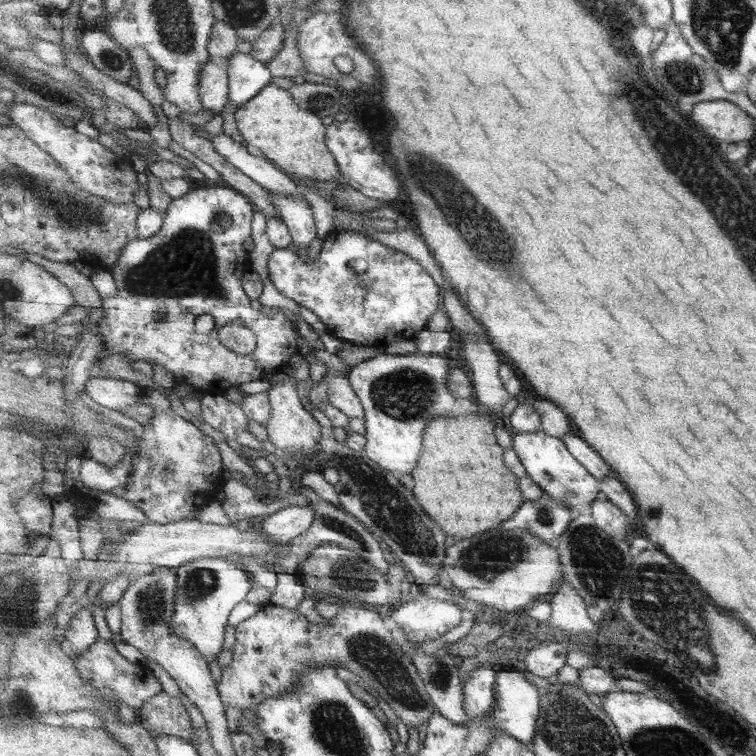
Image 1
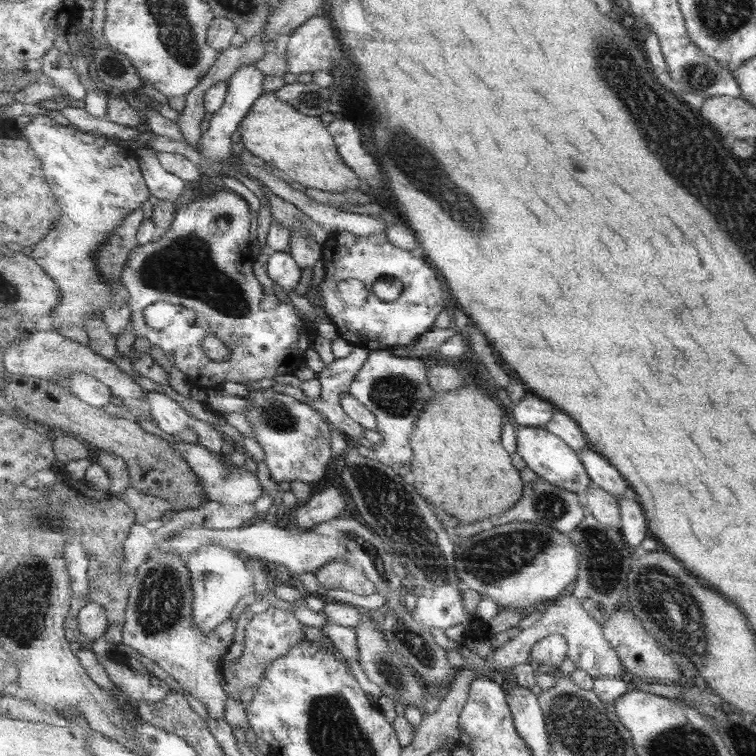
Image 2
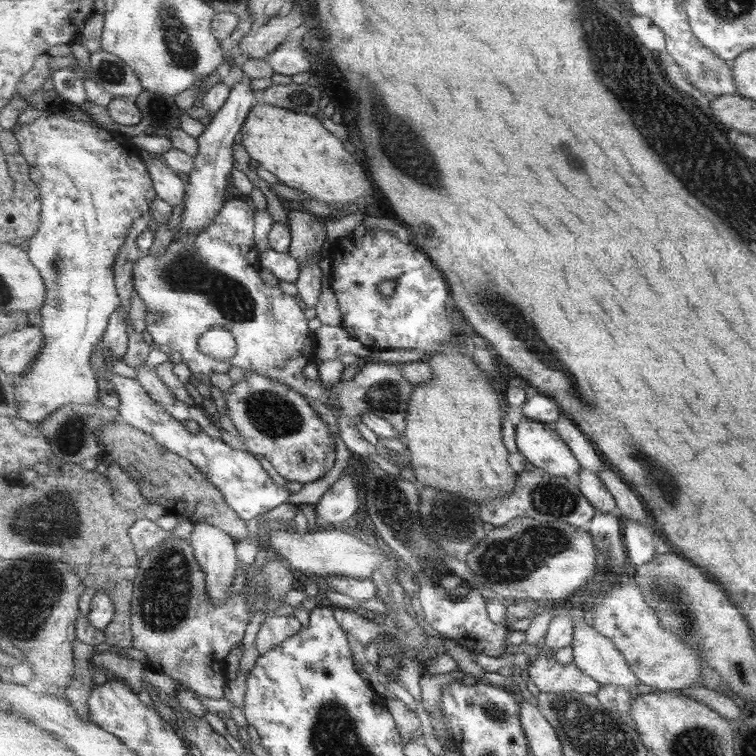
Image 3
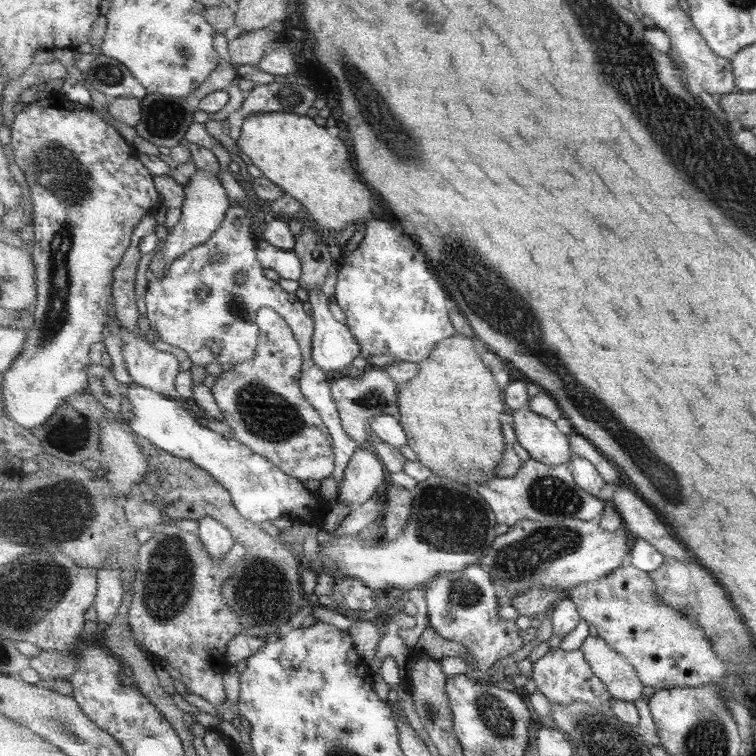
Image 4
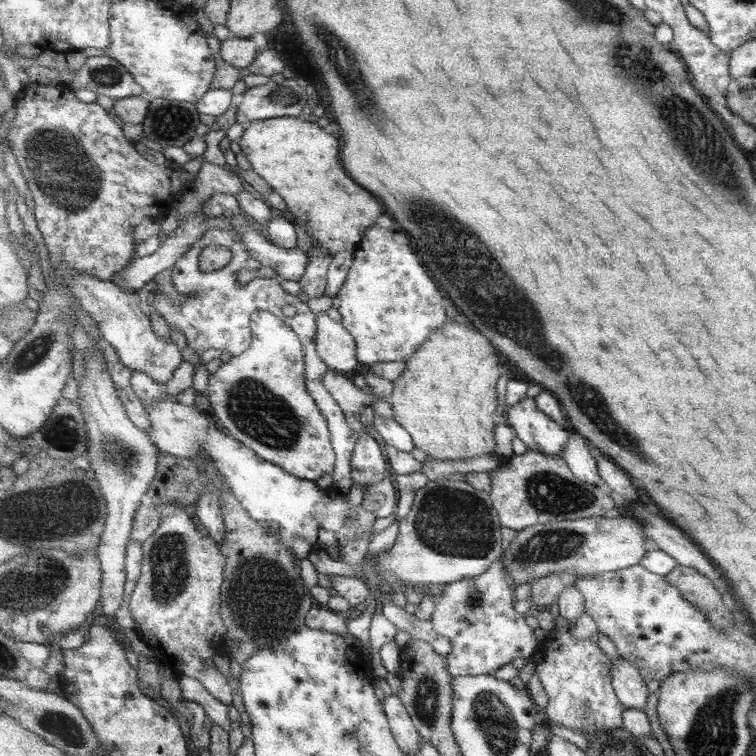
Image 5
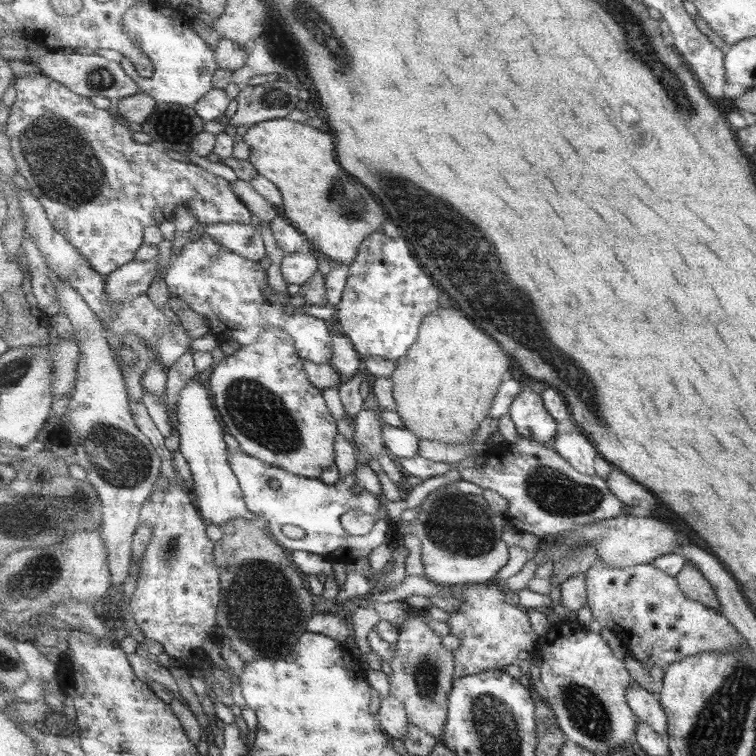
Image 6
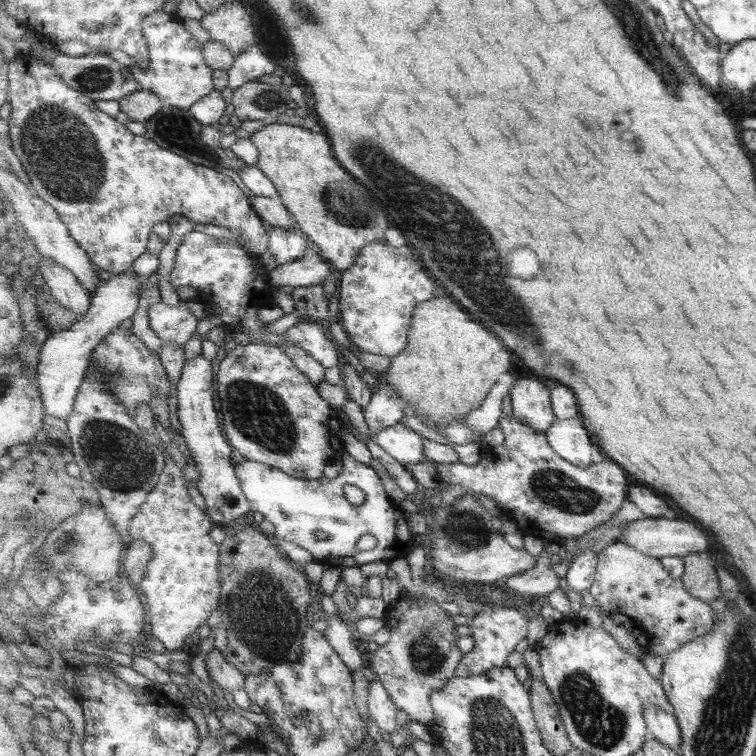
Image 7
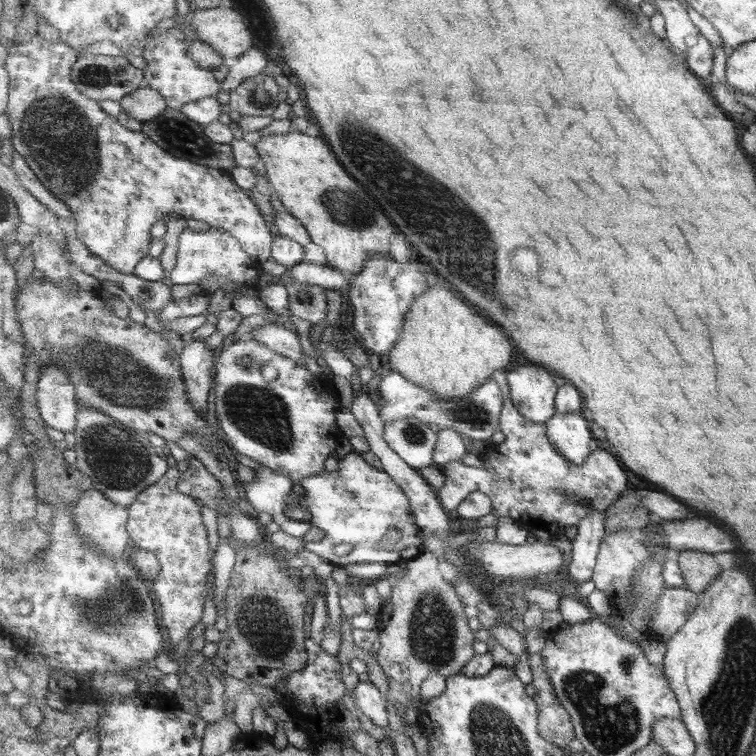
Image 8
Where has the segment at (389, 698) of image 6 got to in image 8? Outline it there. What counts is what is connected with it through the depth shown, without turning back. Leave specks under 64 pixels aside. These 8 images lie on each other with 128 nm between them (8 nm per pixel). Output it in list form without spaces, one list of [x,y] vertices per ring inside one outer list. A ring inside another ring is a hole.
[[[359,680],[353,690],[356,695],[355,704],[358,711],[369,717],[375,725],[387,730],[390,726],[390,720],[386,694],[369,680],[364,682]]]

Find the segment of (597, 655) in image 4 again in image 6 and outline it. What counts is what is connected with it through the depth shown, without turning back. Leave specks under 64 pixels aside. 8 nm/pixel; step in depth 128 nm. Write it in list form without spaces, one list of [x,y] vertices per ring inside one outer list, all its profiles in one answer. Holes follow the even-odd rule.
[[[637,684],[627,692],[627,703],[634,709],[639,718],[643,718],[649,726],[653,727],[655,732],[667,737],[667,728],[669,728],[669,719],[667,713],[661,706],[660,696],[653,694],[653,691],[645,690]]]

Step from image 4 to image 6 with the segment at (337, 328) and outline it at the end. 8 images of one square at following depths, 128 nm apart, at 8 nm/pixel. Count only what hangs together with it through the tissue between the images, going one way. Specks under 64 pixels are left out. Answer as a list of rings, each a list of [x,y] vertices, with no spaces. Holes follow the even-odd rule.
[[[331,330],[333,337],[333,356],[331,356],[330,364],[333,365],[344,377],[344,379],[352,379],[357,375],[359,370],[359,353],[355,350],[351,338],[345,335],[341,330],[334,332]]]

